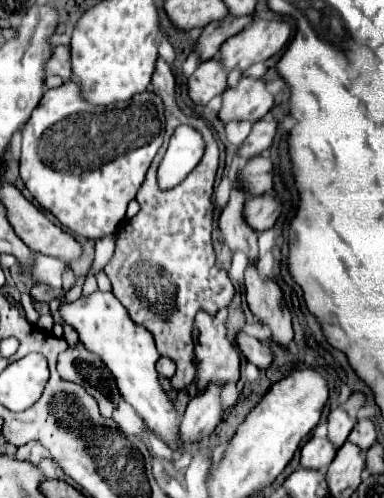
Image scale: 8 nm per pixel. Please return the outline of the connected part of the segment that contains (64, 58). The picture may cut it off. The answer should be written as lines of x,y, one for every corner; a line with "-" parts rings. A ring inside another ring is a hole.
58,45
54,47
54,51
50,53
46,65
44,65
46,75
58,75
62,79
70,79
72,71
70,71
70,49
66,45

